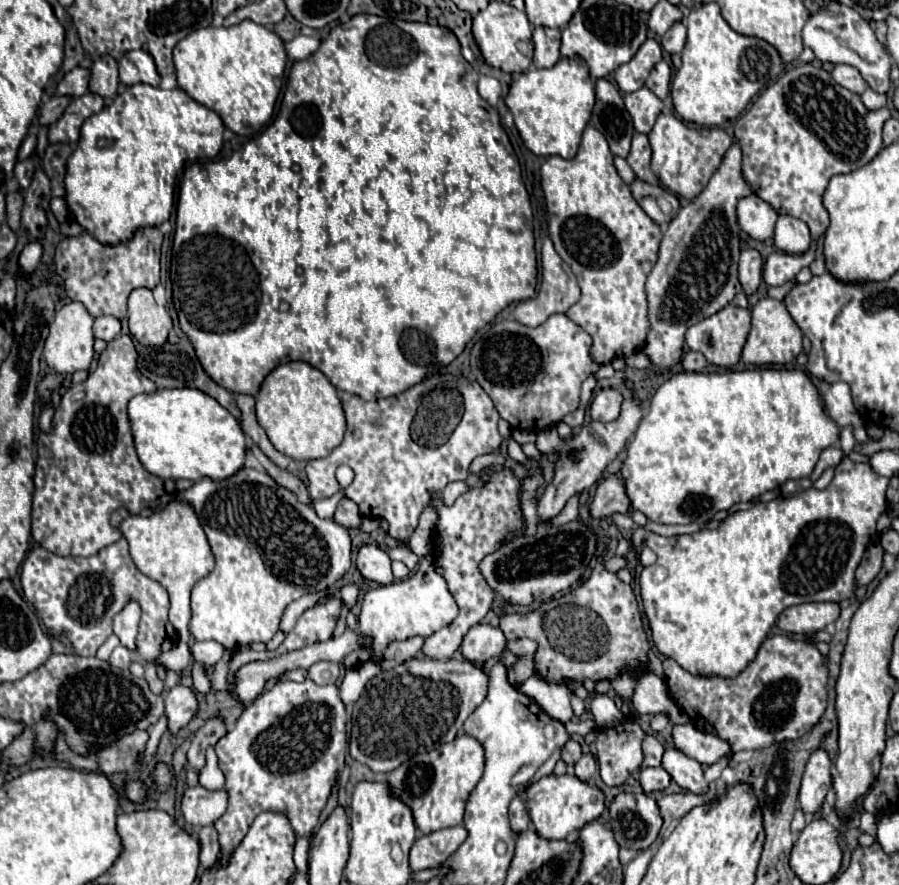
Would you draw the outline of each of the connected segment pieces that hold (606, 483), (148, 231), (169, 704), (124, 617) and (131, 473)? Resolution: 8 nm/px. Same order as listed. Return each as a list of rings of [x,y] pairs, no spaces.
[[[620,473],[600,481],[588,507],[592,519],[610,517],[612,513],[628,513],[628,495],[624,493],[624,481],[620,481]]]
[[[144,227],[134,237],[120,245],[102,245],[90,233],[66,237],[56,247],[56,273],[64,281],[64,291],[72,301],[84,303],[92,317],[112,315],[126,317],[126,299],[138,287],[152,289],[160,281],[160,245],[162,233],[158,227]]]
[[[176,685],[174,689],[170,689],[170,693],[164,697],[164,715],[168,719],[168,729],[170,733],[180,733],[188,721],[196,715],[198,709],[198,701],[192,689],[184,687],[184,685]]]
[[[128,601],[122,611],[114,617],[112,629],[114,635],[120,639],[120,645],[126,649],[136,649],[136,637],[138,637],[138,623],[140,623],[140,605],[136,601]]]
[[[118,335],[106,345],[98,357],[98,367],[82,383],[84,397],[72,401],[72,397],[62,397],[60,407],[56,409],[56,429],[52,421],[50,433],[40,433],[38,437],[38,457],[34,474],[34,505],[32,505],[32,539],[44,549],[56,555],[78,555],[90,557],[118,541],[116,529],[110,525],[110,515],[118,507],[126,507],[130,515],[138,515],[142,509],[154,509],[164,495],[164,481],[148,473],[134,451],[132,431],[128,429],[126,405],[128,397],[136,393],[150,393],[156,389],[152,381],[142,381],[140,375],[134,375],[134,343],[130,335]]]

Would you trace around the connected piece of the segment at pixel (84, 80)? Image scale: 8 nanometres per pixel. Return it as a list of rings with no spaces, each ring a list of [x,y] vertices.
[[[82,67],[68,71],[56,87],[56,95],[66,95],[66,97],[80,97],[86,91],[88,91],[88,69]]]

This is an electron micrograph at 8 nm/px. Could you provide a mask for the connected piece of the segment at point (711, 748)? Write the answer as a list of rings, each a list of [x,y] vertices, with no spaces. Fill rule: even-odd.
[[[692,723],[672,725],[670,741],[674,749],[682,751],[684,755],[696,759],[702,765],[710,765],[730,757],[730,749],[728,745],[724,745],[724,741],[720,741],[720,737],[698,731]]]

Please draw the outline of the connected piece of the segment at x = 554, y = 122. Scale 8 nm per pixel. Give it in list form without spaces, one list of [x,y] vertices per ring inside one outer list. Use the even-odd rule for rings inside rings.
[[[562,57],[550,69],[530,69],[516,77],[504,99],[524,145],[534,155],[560,155],[572,159],[594,105],[594,81],[582,57]]]

